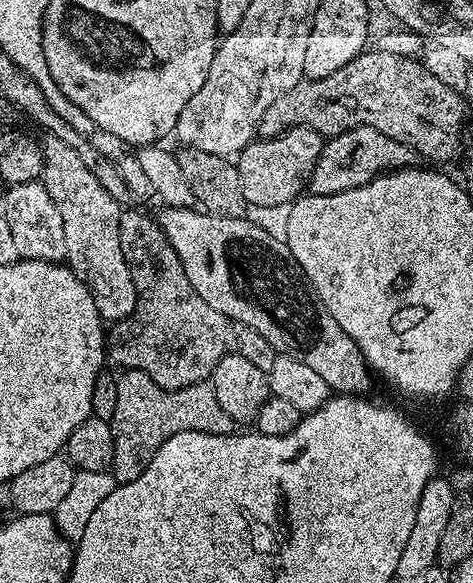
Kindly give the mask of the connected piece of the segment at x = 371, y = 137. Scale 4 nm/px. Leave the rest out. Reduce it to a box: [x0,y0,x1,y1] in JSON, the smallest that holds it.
[305,127,415,197]

